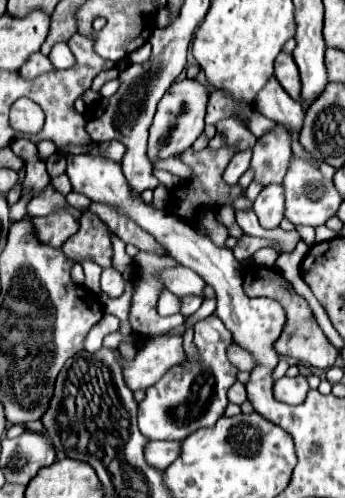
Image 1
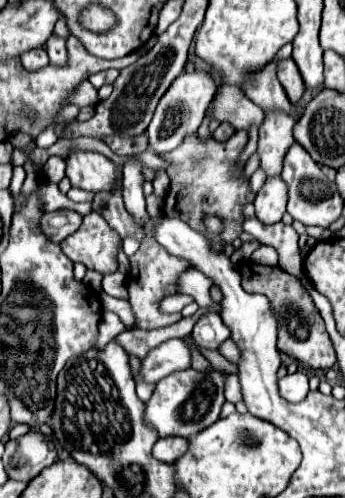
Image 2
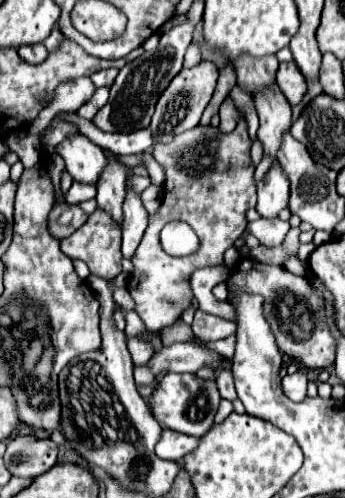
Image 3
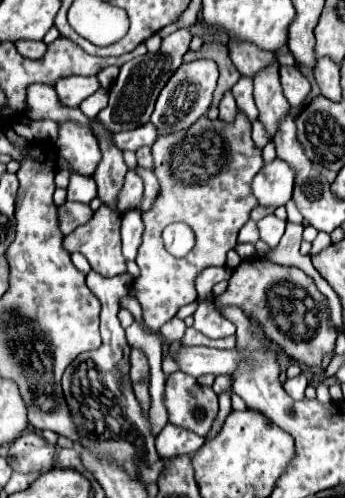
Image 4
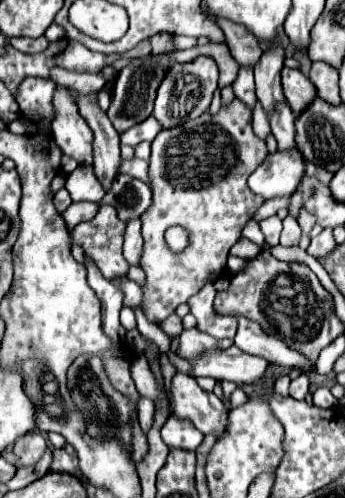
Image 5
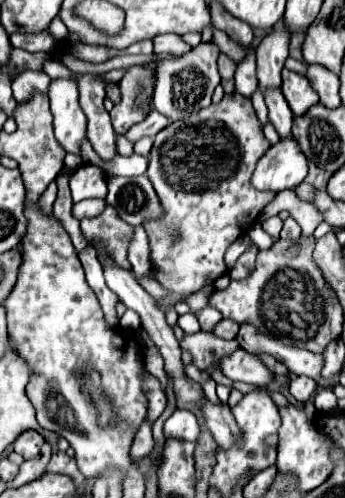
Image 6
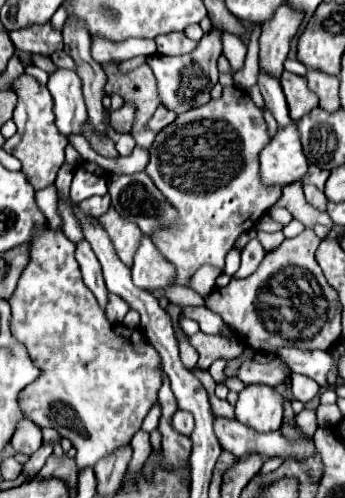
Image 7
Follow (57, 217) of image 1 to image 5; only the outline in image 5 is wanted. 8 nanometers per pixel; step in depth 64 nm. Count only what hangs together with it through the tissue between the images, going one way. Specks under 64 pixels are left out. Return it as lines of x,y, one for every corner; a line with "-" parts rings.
74,202
74,204
64,212
66,226
68,226
68,228
74,228
76,224
80,224
80,222
84,222
84,220
92,220
98,210
100,210
100,204
96,204
96,202

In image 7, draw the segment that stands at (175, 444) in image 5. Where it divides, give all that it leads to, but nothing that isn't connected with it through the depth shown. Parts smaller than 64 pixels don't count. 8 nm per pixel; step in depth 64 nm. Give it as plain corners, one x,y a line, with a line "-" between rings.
178,410
172,418
172,426
184,434
184,436
190,436
192,434
192,428
194,428
194,420
192,420
192,414
190,412
184,412
184,410

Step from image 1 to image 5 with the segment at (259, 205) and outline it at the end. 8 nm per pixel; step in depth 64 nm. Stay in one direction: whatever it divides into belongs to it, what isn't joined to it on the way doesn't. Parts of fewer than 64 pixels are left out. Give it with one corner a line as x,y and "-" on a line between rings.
276,150
248,178
248,186
258,196
270,200
294,194
306,170
306,160
298,150

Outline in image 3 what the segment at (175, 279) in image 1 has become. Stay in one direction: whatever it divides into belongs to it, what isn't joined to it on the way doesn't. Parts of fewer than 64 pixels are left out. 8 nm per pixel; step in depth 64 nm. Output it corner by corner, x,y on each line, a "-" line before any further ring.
226,266
200,268
190,276
190,286
192,286
194,298
200,302
200,310
234,322
236,320
236,308
230,302
216,300
212,294
212,288
224,280
228,280
228,268

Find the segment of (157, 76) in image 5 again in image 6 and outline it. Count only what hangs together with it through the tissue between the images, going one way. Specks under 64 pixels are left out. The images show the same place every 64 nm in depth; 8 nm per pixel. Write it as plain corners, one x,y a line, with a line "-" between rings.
154,64
132,66
120,80
122,102
110,110
116,134
126,134
148,114
148,98
154,88

